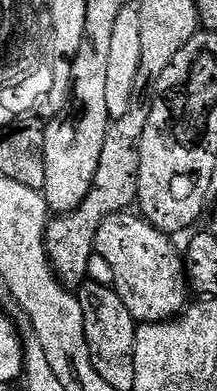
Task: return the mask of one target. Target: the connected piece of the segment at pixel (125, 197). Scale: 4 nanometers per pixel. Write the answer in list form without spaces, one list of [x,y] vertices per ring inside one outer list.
[[[138,96],[125,118],[110,124],[93,190],[76,211],[54,216],[49,222],[45,233],[45,248],[49,252],[49,262],[53,264],[57,278],[64,283],[66,289],[80,289],[90,276],[89,268],[92,267],[93,261],[95,262],[97,232],[104,221],[111,215],[134,208],[140,177],[140,143],[144,128],[147,127],[148,116],[152,113],[152,105],[152,96]]]

